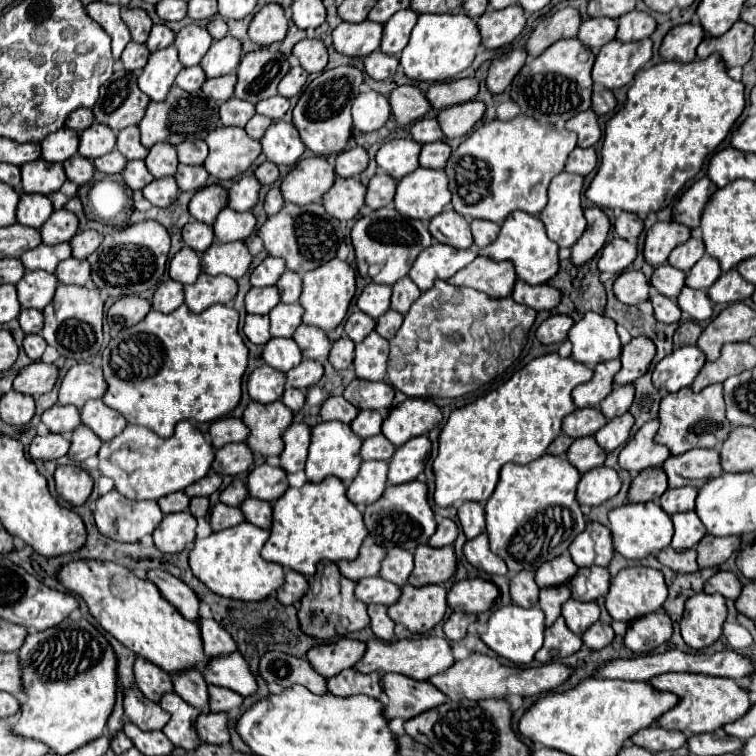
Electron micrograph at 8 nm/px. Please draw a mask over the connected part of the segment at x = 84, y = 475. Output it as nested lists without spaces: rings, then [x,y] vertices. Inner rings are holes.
[[[75,465],[57,467],[55,485],[57,493],[71,505],[83,505],[93,491],[93,479],[89,477],[89,473]]]

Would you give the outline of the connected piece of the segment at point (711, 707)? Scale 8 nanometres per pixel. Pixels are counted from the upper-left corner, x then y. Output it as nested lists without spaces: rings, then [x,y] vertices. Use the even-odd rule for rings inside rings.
[[[663,673],[659,677],[649,679],[653,689],[657,691],[669,691],[679,697],[679,705],[663,713],[655,725],[663,729],[681,731],[687,737],[695,733],[711,733],[713,729],[723,727],[725,723],[731,723],[739,719],[749,709],[749,697],[747,691],[743,691],[735,681],[729,677],[711,677],[711,675],[699,675],[699,673]]]

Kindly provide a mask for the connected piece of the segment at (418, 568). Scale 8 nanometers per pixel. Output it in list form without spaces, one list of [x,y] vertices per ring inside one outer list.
[[[419,545],[415,549],[415,569],[409,577],[413,587],[423,587],[431,583],[445,583],[455,575],[457,557],[451,545],[443,549],[433,549],[429,545]]]

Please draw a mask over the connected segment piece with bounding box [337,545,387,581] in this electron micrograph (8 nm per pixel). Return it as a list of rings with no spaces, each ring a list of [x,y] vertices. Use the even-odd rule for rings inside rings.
[[[371,545],[371,547],[361,547],[361,553],[357,559],[353,561],[339,561],[339,571],[353,579],[353,581],[359,581],[363,577],[373,577],[373,575],[379,575],[379,569],[381,569],[381,561],[385,559],[385,549],[379,547],[379,545]]]

